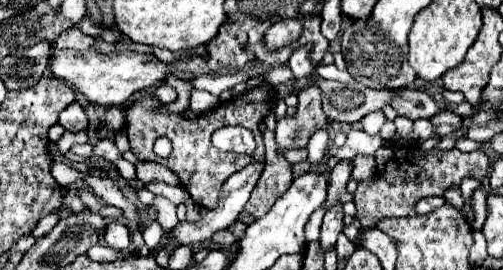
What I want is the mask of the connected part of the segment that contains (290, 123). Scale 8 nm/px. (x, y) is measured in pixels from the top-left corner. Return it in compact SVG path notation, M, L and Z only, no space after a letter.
M306 87L298 93L298 111L294 117L276 119L276 145L282 151L304 149L314 131L324 129L328 119L322 111L318 87Z

